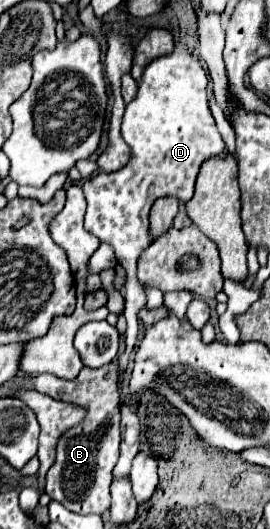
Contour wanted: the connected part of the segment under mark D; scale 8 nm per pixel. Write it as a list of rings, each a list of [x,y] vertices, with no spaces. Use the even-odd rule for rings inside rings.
[[[176,47],[172,53],[154,59],[142,73],[138,83],[138,95],[126,105],[122,119],[122,137],[132,147],[132,157],[126,167],[114,173],[98,173],[84,181],[84,195],[88,201],[84,227],[96,235],[102,243],[108,243],[116,251],[118,263],[128,273],[124,289],[124,317],[128,321],[126,349],[118,359],[124,371],[130,353],[138,339],[138,309],[146,305],[144,289],[137,279],[138,253],[150,243],[148,213],[150,205],[158,197],[178,197],[188,201],[194,193],[194,183],[202,161],[222,155],[226,145],[216,129],[214,117],[208,107],[208,75],[200,61],[184,47]]]

